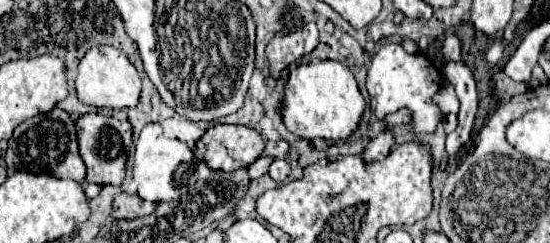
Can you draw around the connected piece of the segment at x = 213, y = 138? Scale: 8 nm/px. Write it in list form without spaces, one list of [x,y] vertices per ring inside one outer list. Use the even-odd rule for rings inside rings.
[[[212,125],[202,139],[196,143],[196,159],[204,161],[210,169],[222,169],[222,171],[236,171],[240,167],[252,165],[264,151],[264,139],[260,133],[252,127],[244,125]]]

